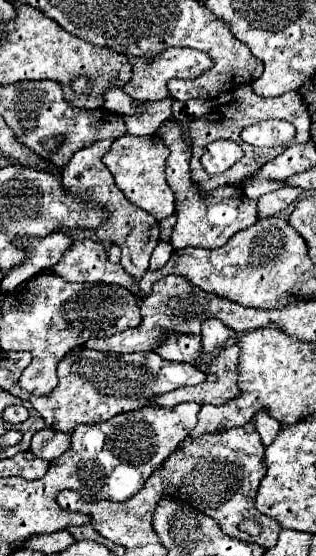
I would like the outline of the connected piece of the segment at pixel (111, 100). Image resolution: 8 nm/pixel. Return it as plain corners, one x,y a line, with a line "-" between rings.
108,92
106,96
106,104
104,104
106,110
110,112
116,112
116,114
124,114
124,112
134,112
134,100
124,94
124,92

